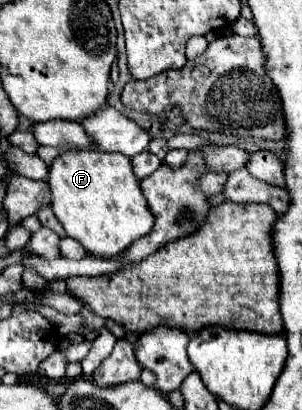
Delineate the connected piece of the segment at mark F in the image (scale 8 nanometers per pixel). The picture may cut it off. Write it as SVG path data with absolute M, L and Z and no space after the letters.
M96 148L68 150L50 166L48 184L52 190L50 206L56 218L66 234L78 240L86 254L94 258L120 256L154 226L154 214L142 196L130 158L118 152L98 152Z

